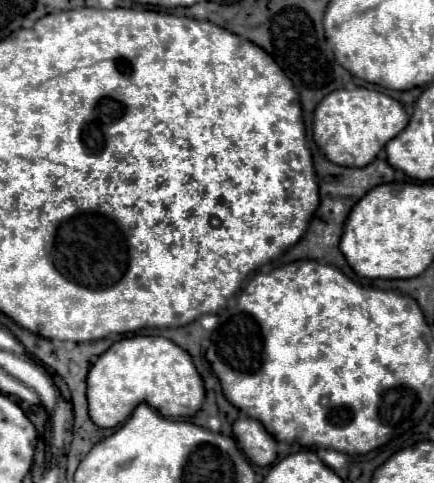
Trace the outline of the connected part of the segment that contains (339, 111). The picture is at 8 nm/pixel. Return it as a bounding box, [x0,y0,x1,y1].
[314,88,408,166]

